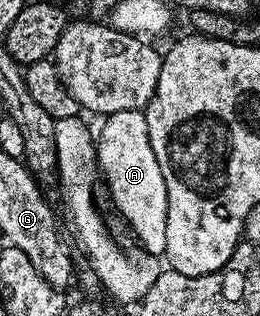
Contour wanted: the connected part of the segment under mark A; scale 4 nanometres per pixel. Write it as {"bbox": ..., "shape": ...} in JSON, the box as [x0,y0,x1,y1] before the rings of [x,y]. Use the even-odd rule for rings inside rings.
{"bbox":[95,110,167,258],"shape":[[[144,110],[117,111],[106,114],[104,123],[97,129],[97,144],[95,155],[97,169],[107,180],[114,203],[119,207],[119,213],[127,220],[129,228],[135,232],[143,249],[153,256],[162,258],[165,254],[165,219],[167,218],[167,192],[165,191],[165,175],[161,175],[161,167],[157,164],[157,155],[153,155],[153,143],[149,143],[149,123]]]}

